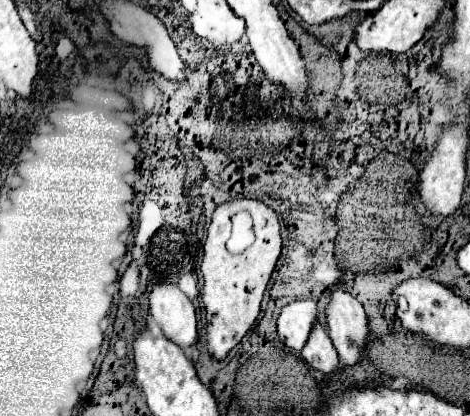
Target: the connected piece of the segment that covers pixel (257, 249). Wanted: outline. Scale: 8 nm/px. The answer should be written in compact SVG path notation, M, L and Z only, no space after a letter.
M235 198L231 202L217 206L217 210L213 212L211 226L207 230L205 256L201 264L201 272L203 272L201 300L205 304L205 318L207 318L205 346L213 360L221 362L241 342L247 330L255 324L255 318L259 316L259 306L261 306L265 286L279 260L279 254L281 254L279 222L277 222L275 212L269 206L265 206L259 200L247 200L247 198Z

